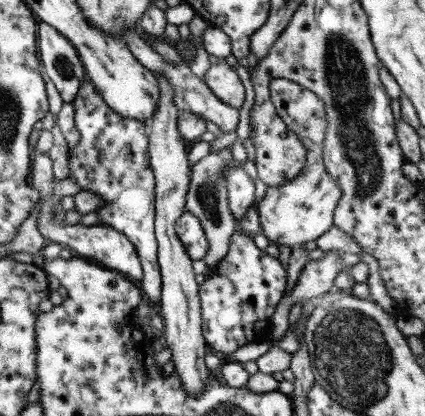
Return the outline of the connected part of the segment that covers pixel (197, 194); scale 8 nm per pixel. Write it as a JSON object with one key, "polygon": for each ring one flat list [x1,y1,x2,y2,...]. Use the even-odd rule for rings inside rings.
{"polygon":[[225,147,216,154,208,153,202,157,192,168,191,186,187,195,187,211,201,219,210,249,203,259,209,269,213,269,227,255,231,248,231,239,234,235,237,222,231,207,229,206,229,191,227,169,234,161,232,151]]}

